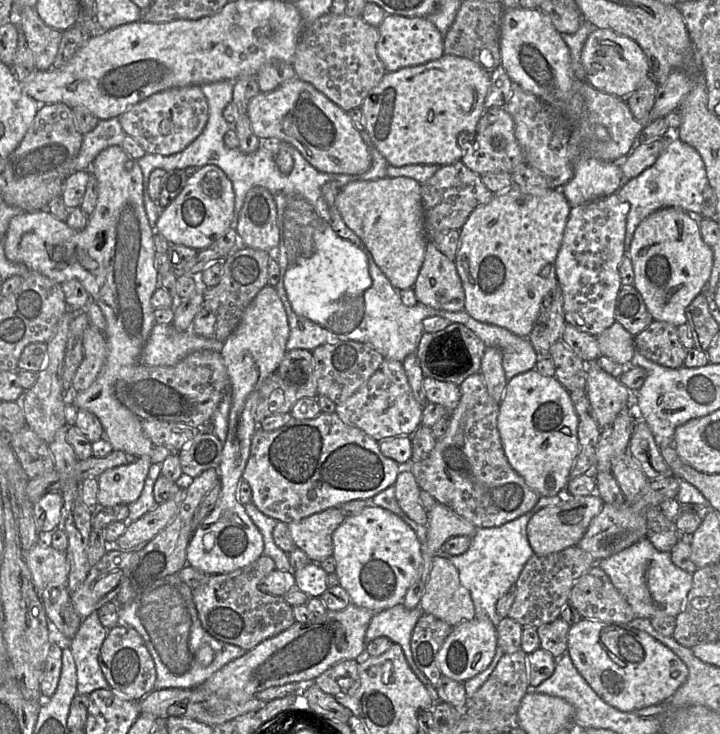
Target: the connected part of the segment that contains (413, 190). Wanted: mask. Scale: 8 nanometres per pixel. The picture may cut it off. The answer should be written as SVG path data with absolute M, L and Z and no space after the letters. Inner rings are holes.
M408 177L354 181L341 189L335 204L346 225L361 238L391 284L399 290L413 288L429 242L421 184Z

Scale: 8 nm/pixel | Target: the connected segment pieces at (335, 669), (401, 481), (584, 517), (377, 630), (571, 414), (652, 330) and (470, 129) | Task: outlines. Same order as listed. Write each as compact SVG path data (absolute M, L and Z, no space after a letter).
M358 660L341 661L316 678L314 683L332 696L354 695L360 687L358 666Z
M411 471L400 472L397 476L395 496L400 508L416 523L427 525L428 515L420 498L421 488Z
M593 493L587 496L568 497L559 506L545 507L536 512L527 524L527 538L534 554L546 556L577 545L603 504L601 498Z
M403 603L386 610L375 612L366 631L366 645L380 636L385 636L393 643L399 644L403 649L409 666L419 680L426 686L432 700L434 702L443 702L440 700L437 689L417 667L412 655L412 633L423 613L420 606L409 610Z
M531 369L508 381L500 402L497 427L512 468L540 497L565 491L579 453L578 417L569 392L553 377Z
M653 320L647 328L634 336L634 345L636 352L647 360L671 369L682 367L687 355L687 350L679 341L677 327L664 321Z
M451 54L422 65L386 72L360 106L365 131L387 163L395 167L415 164L443 166L460 161L463 151L473 146L477 124L485 112L490 74L475 62Z

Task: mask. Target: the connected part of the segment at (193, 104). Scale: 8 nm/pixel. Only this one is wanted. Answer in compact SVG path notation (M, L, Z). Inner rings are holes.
M200 86L171 88L149 96L117 118L126 135L134 138L148 154L173 155L202 133L208 120L208 102Z

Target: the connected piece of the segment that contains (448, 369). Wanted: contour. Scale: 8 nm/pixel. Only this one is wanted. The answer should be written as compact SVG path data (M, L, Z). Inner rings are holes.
M451 323L441 331L424 332L416 353L424 377L452 382L459 386L467 377L480 372L485 349L484 342L471 329L461 323Z

